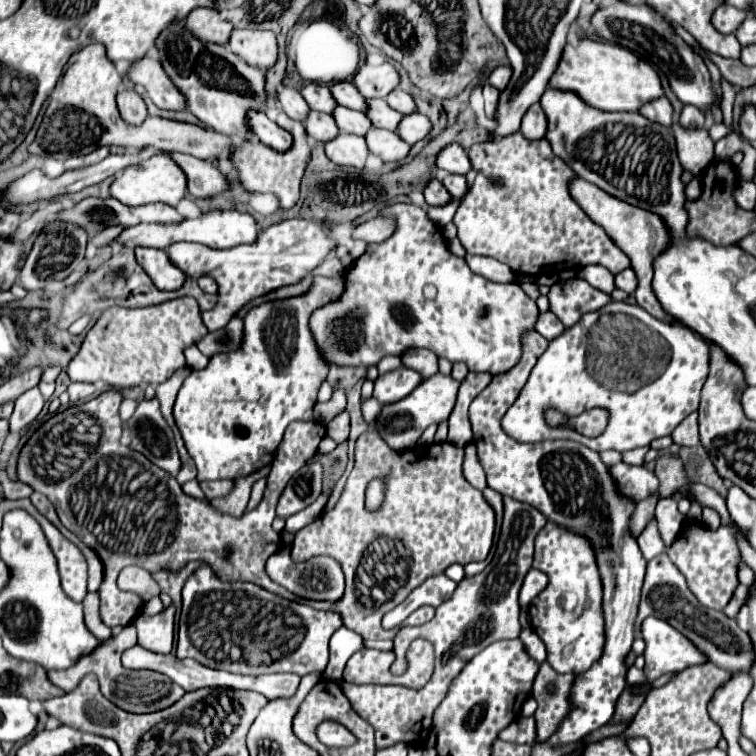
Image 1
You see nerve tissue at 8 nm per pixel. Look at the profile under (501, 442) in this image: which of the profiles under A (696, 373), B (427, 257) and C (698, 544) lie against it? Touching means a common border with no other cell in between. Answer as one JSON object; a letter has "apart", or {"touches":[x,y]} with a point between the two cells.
{"A":{"touches":[540,440]},"B":{"touches":[519,355]},"C":{"touches":[640,549]}}

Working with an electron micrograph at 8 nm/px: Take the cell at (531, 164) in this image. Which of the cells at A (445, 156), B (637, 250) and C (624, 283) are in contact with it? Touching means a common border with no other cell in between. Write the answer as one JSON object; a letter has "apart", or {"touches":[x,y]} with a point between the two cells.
{"A":{"touches":[470,160]},"B":{"touches":[597,223]},"C":{"touches":[622,270]}}

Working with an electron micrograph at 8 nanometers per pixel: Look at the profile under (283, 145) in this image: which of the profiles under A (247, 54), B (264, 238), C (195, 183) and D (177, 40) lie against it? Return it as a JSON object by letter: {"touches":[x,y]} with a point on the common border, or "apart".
{"A":"apart","B":"apart","C":"apart","D":{"touches":[249,123]}}

